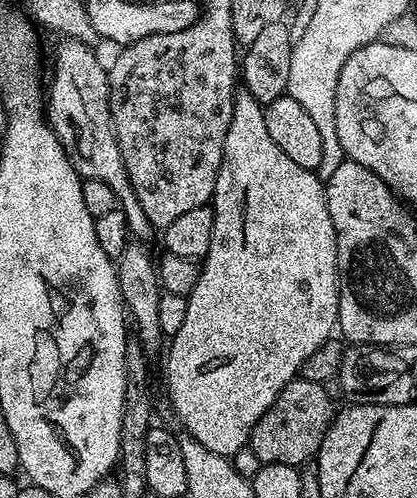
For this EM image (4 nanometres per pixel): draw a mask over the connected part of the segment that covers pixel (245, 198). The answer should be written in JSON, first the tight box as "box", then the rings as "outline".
{"box":[167,90,339,458],"outline":[[[246,90],[235,93],[233,102],[233,118],[229,122],[229,134],[225,134],[225,146],[221,166],[217,170],[215,195],[213,197],[213,238],[209,238],[209,250],[202,257],[199,270],[199,281],[187,296],[185,306],[185,323],[181,330],[170,337],[167,352],[167,392],[171,395],[171,404],[183,423],[182,431],[192,436],[205,450],[213,450],[213,454],[221,454],[234,458],[242,448],[248,447],[253,426],[273,406],[277,394],[285,390],[290,380],[300,375],[305,358],[317,350],[326,340],[332,339],[339,322],[339,267],[337,266],[337,234],[333,230],[333,218],[329,218],[329,202],[324,181],[310,168],[297,166],[289,154],[285,154],[273,142],[273,137],[265,126],[264,105]]]}

